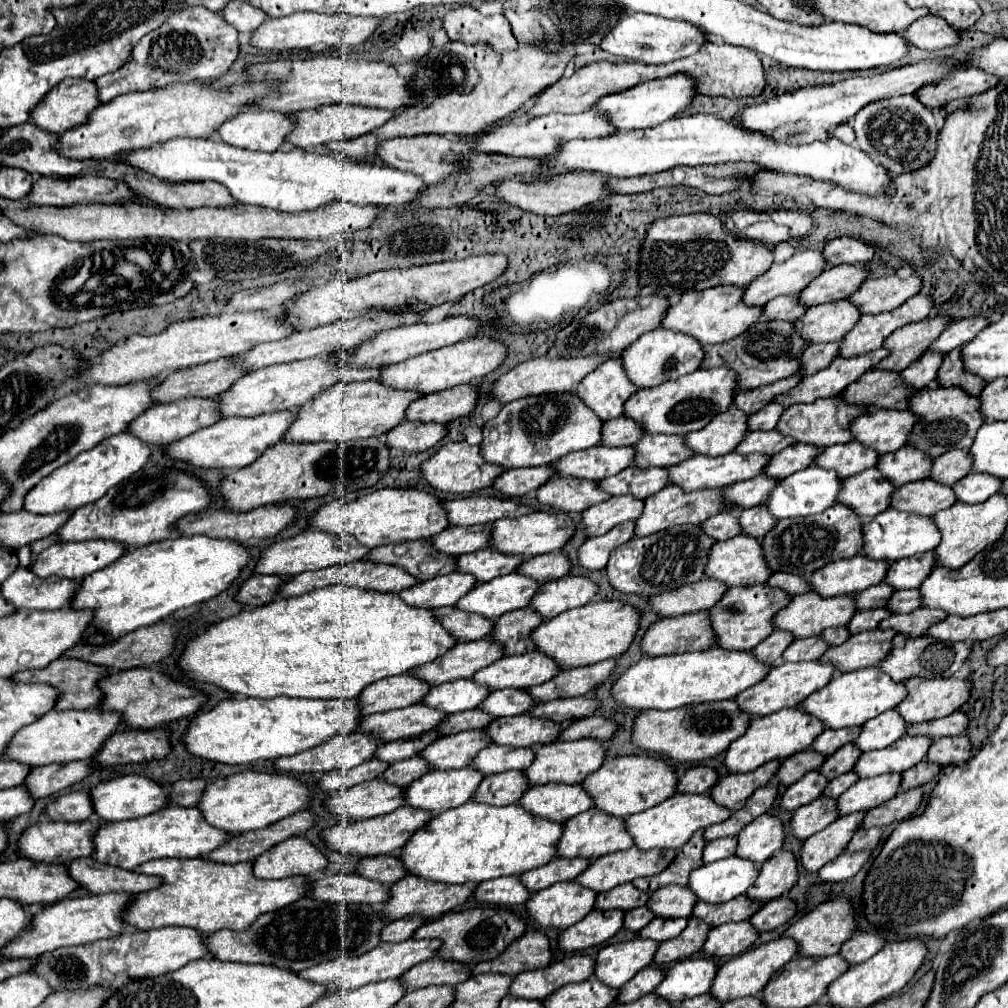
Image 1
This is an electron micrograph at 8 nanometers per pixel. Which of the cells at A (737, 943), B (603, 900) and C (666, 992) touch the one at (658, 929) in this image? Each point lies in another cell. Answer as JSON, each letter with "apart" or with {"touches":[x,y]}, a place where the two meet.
{"A":"apart","B":"apart","C":"apart"}

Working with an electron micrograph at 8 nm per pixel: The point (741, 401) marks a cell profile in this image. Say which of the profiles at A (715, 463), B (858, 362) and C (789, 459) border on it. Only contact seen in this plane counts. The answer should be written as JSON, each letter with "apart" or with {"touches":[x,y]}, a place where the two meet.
{"A":"apart","B":{"touches":[786,391]},"C":"apart"}

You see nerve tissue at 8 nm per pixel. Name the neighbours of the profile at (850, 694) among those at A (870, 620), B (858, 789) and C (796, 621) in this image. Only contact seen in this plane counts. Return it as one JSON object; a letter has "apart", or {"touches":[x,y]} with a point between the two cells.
{"A":"apart","B":"apart","C":"apart"}

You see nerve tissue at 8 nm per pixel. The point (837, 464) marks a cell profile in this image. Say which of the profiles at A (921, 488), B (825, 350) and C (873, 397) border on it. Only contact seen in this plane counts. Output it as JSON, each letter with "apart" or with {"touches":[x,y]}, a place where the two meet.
{"A":"apart","B":"apart","C":"apart"}

